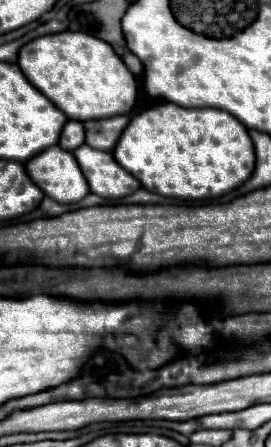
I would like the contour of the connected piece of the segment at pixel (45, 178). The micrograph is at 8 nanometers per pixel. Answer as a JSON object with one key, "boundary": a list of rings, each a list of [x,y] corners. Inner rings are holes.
{"boundary":[[[59,146],[33,156],[25,162],[25,168],[43,194],[61,204],[79,202],[89,194],[89,184],[75,156],[71,152],[63,152]]]}

